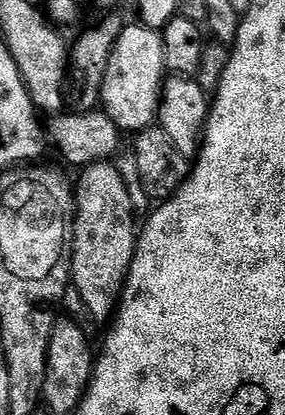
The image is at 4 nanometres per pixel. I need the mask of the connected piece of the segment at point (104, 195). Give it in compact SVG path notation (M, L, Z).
M113 160L97 161L81 170L82 178L76 181L76 212L74 215L74 259L70 272L72 289L78 292L86 309L98 321L109 322L115 316L122 299L126 277L132 267L134 252L138 246L139 226L134 226L134 201L130 198L130 189L122 178L120 170Z

